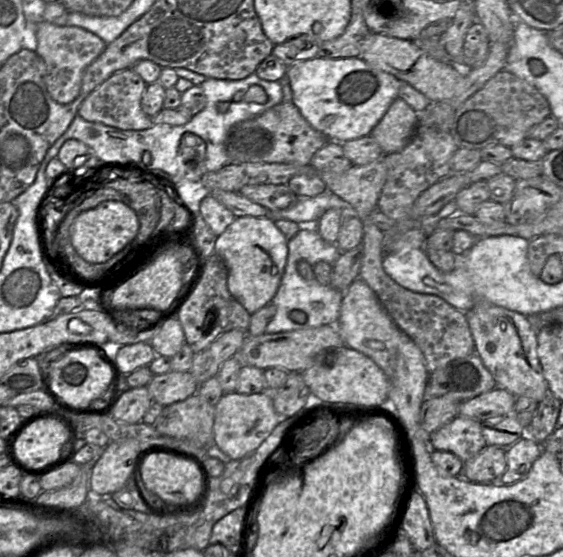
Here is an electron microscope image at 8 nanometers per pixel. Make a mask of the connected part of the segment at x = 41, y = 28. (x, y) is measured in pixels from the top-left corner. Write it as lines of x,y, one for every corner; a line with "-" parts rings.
41,20
35,25
36,53
46,64
44,82
51,98
59,104
71,103
79,94
85,69
107,44
94,33
77,26
58,26

